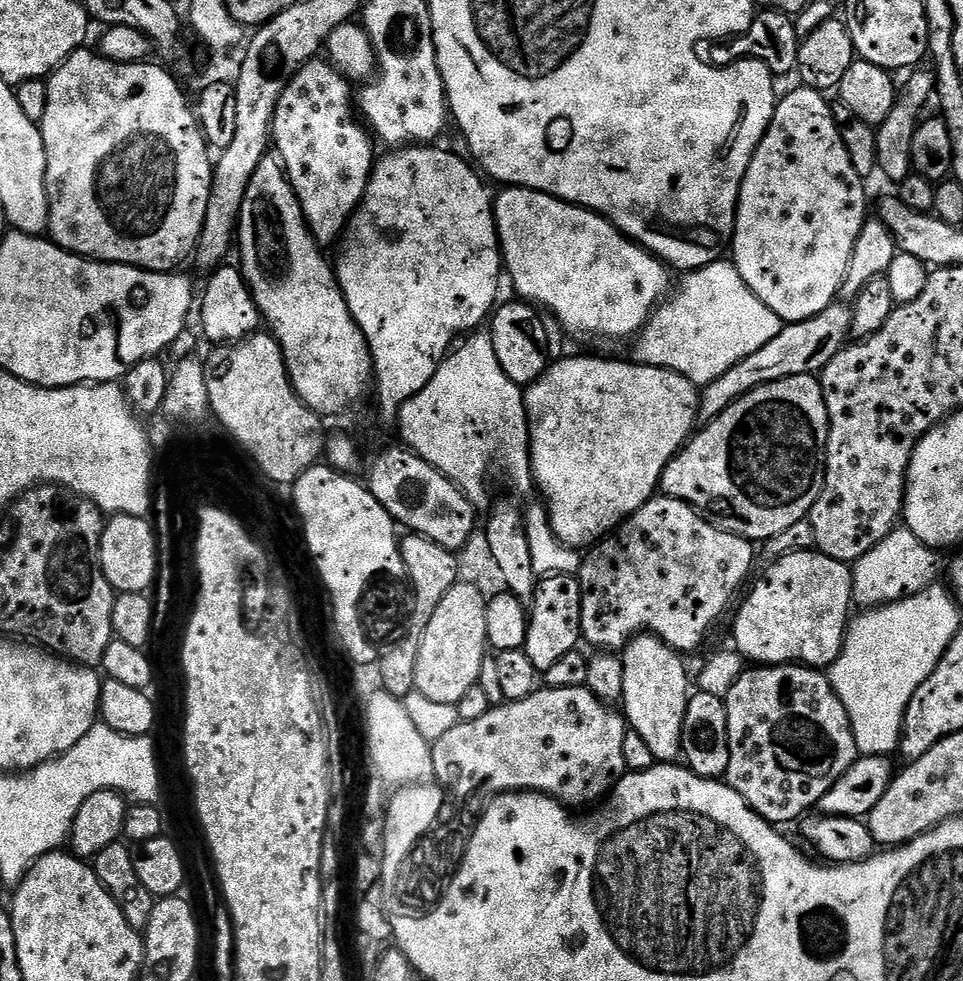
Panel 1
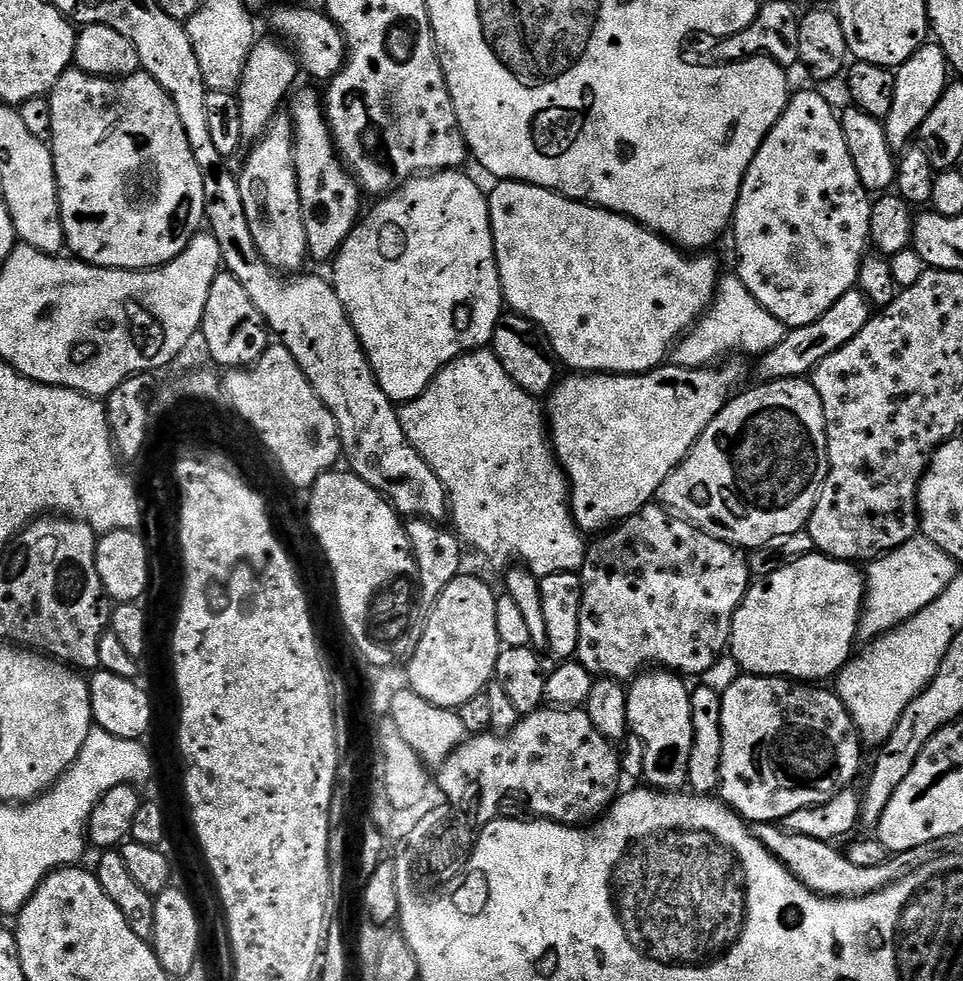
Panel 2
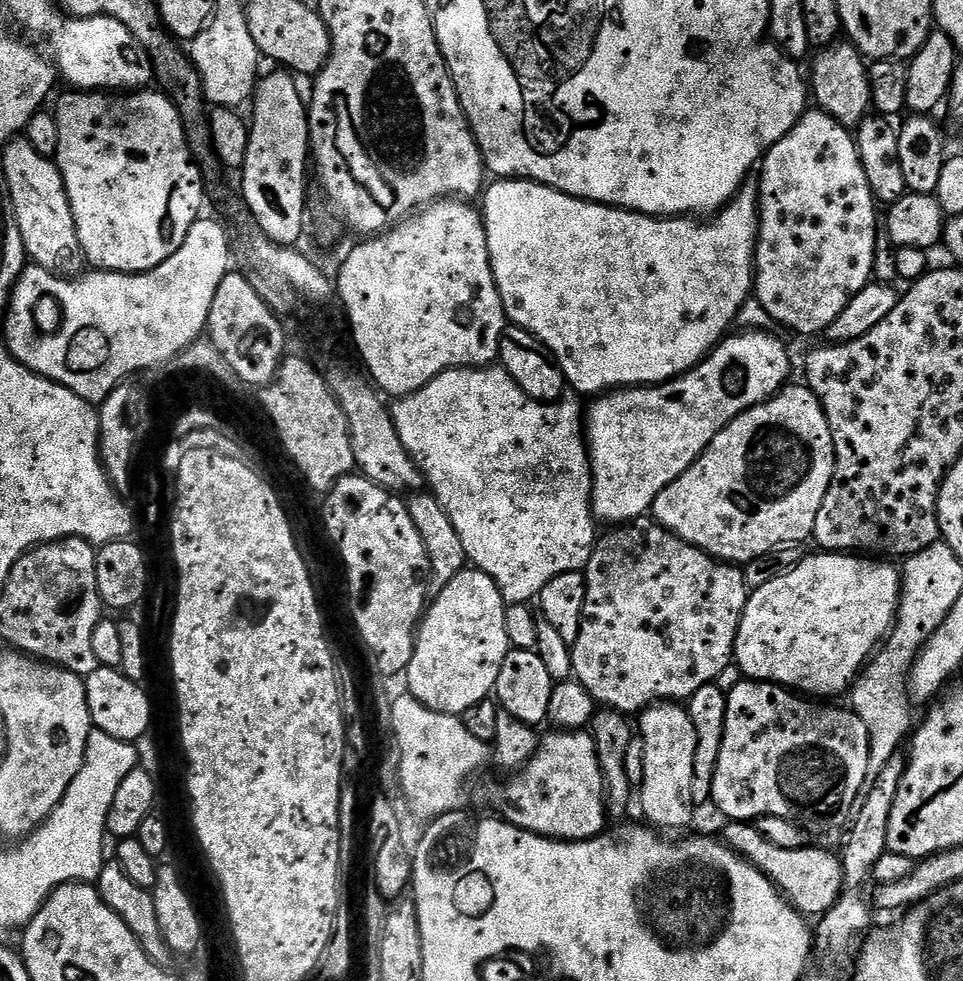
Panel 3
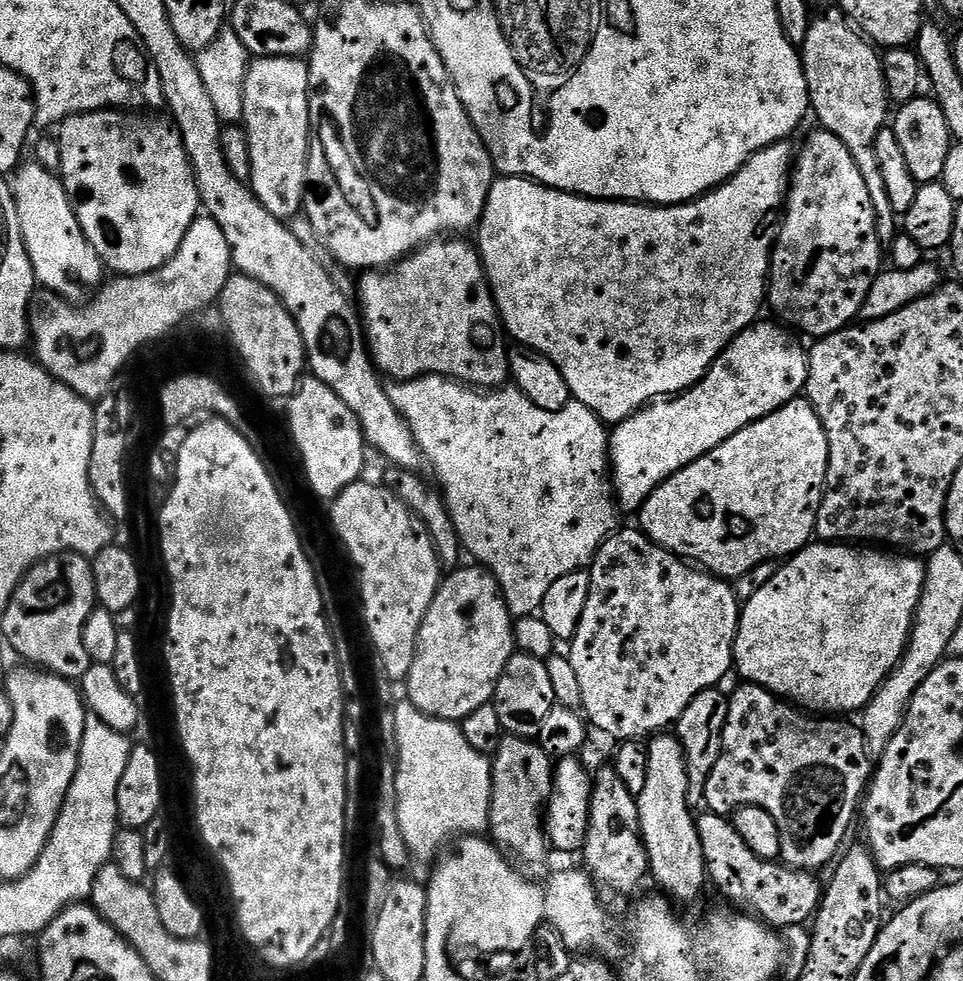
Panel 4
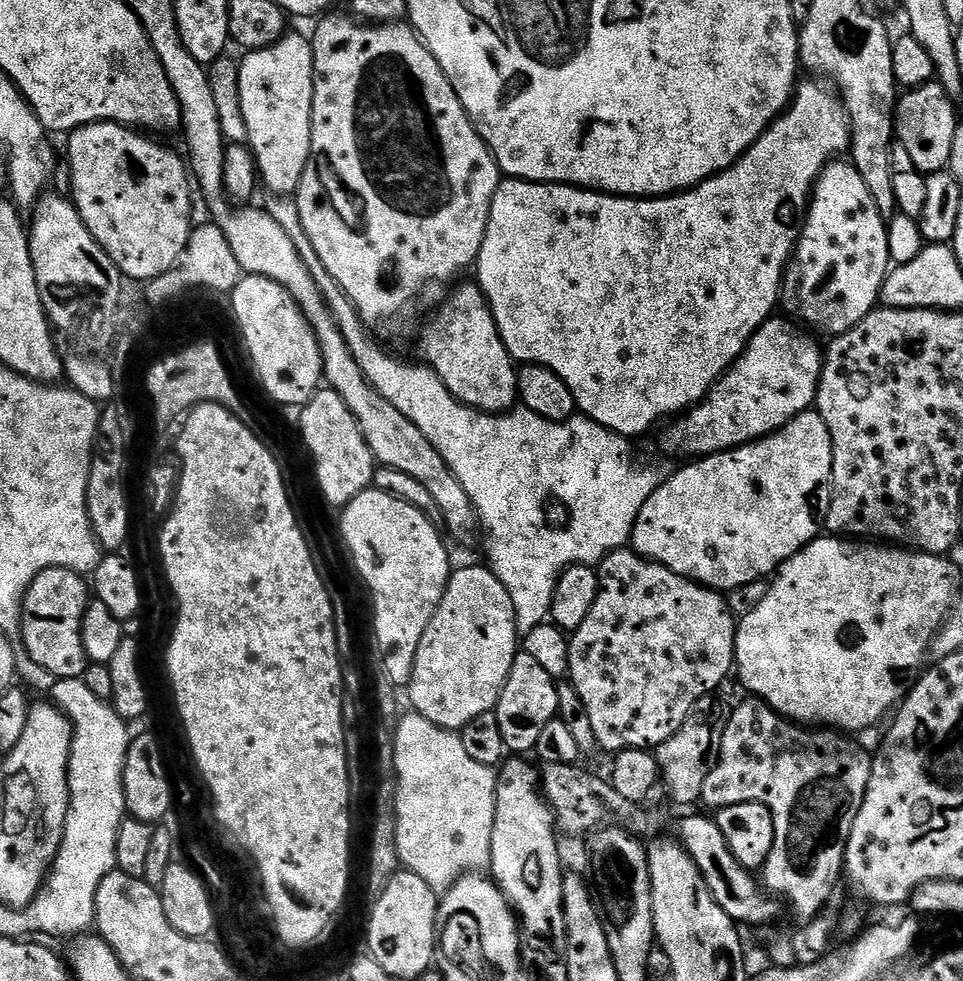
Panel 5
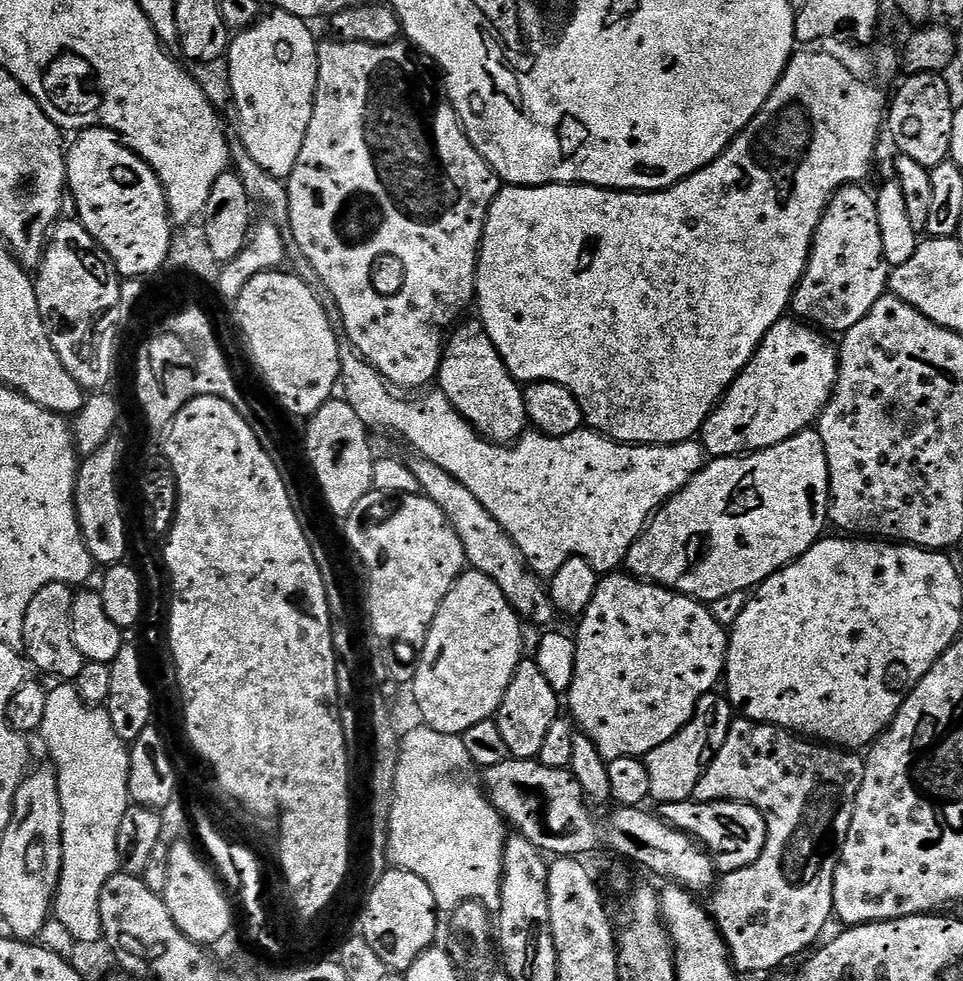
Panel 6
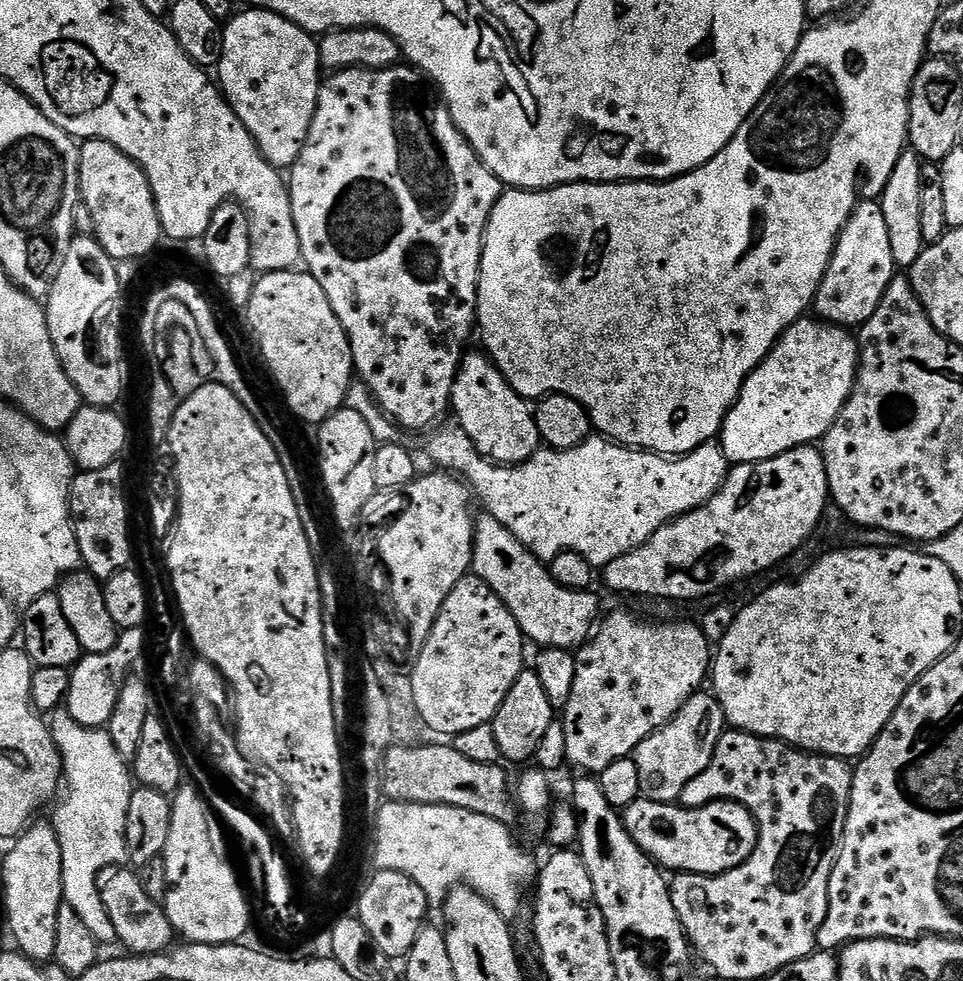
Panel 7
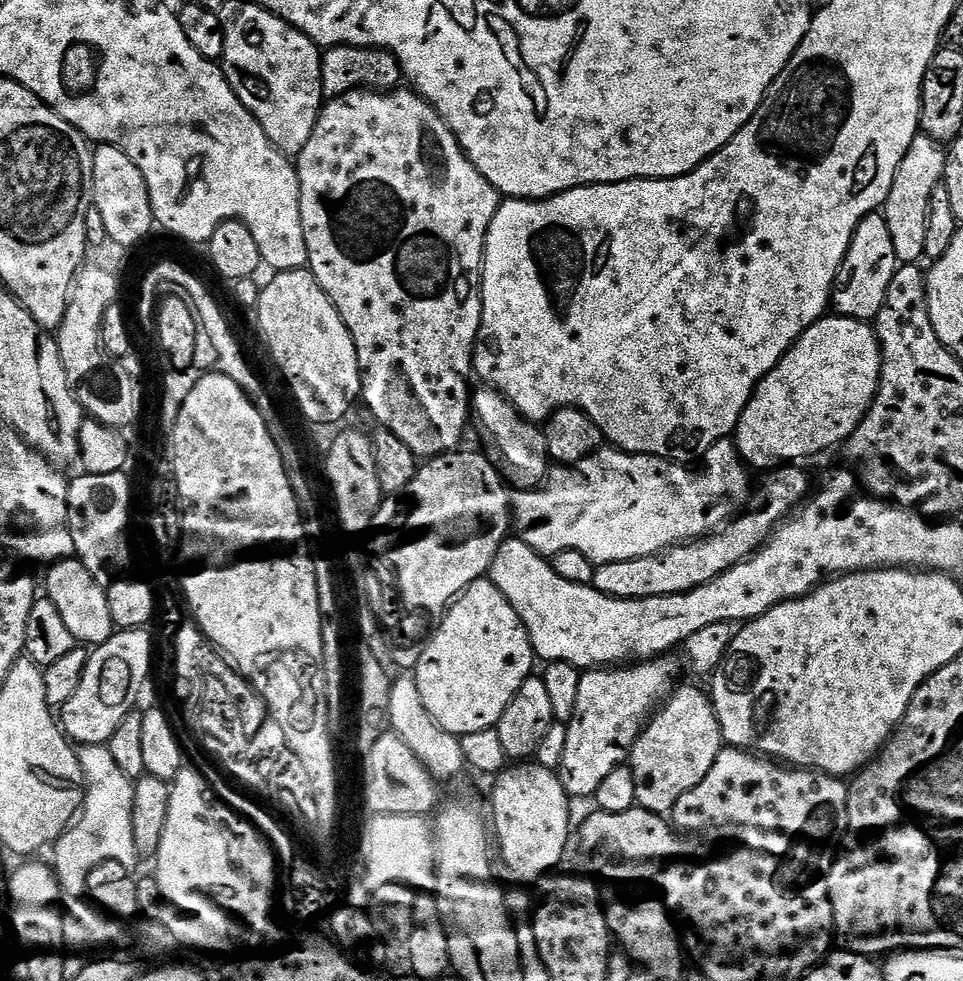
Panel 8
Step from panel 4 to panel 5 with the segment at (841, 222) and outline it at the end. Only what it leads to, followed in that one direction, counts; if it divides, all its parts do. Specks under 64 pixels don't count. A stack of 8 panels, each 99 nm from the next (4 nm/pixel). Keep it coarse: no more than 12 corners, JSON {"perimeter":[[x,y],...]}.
{"perimeter":[[847,159],[825,166],[780,304],[835,338],[880,304],[887,223]]}

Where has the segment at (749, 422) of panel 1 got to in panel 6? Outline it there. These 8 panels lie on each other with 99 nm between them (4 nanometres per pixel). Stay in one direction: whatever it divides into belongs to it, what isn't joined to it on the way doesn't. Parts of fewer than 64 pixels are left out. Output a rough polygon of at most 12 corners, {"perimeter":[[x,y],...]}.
{"perimeter":[[819,431],[717,456],[626,568],[713,602],[829,527]]}

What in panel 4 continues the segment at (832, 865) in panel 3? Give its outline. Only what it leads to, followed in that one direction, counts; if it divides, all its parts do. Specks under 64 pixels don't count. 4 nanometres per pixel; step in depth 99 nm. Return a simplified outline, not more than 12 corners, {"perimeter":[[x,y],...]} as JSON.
{"perimeter":[[728,816],[696,822],[706,876],[773,930],[807,925],[822,884],[763,860]]}

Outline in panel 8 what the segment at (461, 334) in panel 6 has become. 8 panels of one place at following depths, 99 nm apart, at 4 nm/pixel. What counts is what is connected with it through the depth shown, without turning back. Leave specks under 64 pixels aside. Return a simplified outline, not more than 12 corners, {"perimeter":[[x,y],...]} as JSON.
{"perimeter":[[477,387],[471,415],[505,481],[522,492],[550,471],[543,427],[498,389]]}

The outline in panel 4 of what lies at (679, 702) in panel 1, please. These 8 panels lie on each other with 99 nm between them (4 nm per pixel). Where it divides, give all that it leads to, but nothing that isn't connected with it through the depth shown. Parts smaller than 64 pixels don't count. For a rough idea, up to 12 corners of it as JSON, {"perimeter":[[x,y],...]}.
{"perimeter":[[672,734],[647,741],[636,797],[651,879],[673,901],[704,892],[688,762]]}

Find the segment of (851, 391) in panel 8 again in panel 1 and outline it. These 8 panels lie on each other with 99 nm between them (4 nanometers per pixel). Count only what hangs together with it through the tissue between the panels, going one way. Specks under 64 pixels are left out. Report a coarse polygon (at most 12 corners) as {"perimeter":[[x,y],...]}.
{"perimeter":[[553,359],[527,385],[549,526],[584,550],[698,424],[677,372]]}

